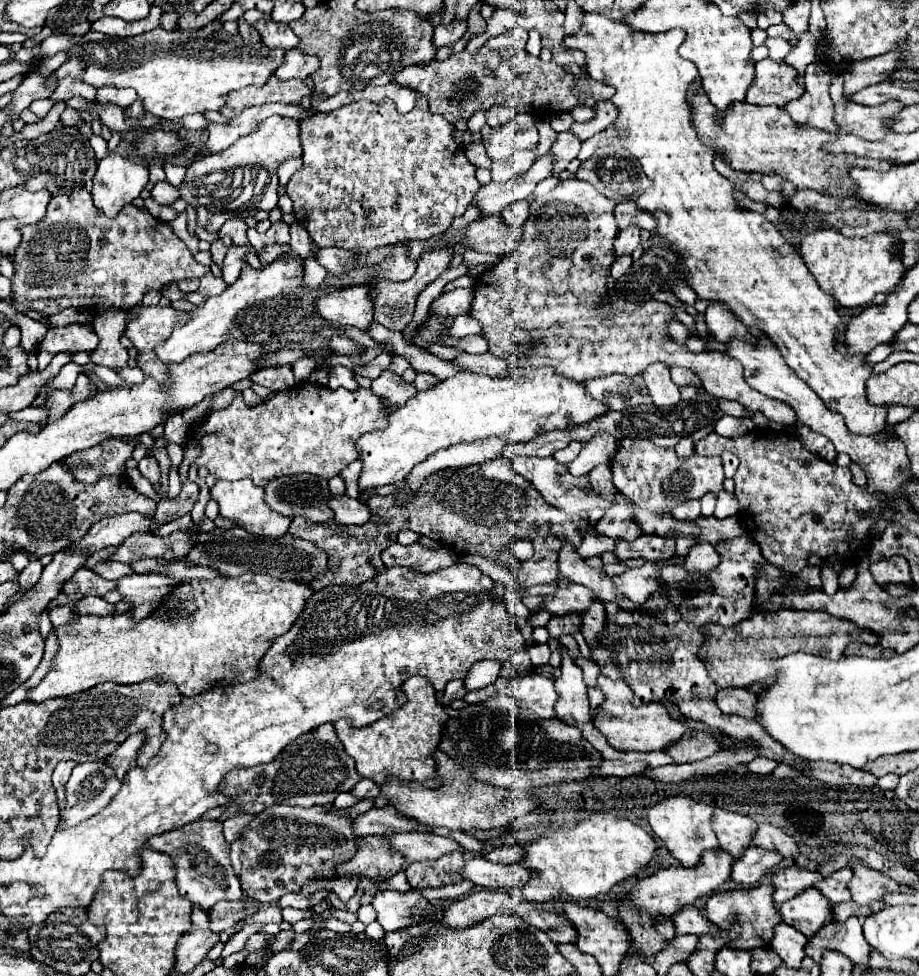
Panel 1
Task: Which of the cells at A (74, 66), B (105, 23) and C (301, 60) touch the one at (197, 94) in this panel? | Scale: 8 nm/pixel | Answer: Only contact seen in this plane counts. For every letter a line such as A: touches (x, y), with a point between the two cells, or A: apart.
A: touches (83, 72)
B: touches (123, 36)
C: touches (282, 65)

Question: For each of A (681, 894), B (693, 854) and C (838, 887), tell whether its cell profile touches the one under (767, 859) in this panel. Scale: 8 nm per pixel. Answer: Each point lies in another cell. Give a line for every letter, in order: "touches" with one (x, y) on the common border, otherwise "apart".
A: touches (730, 868)
B: apart
C: apart

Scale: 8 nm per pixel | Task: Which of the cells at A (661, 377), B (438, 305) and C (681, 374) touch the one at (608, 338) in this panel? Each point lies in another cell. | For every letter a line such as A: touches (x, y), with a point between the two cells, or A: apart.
A: touches (655, 362)
B: touches (472, 299)
C: touches (690, 370)

